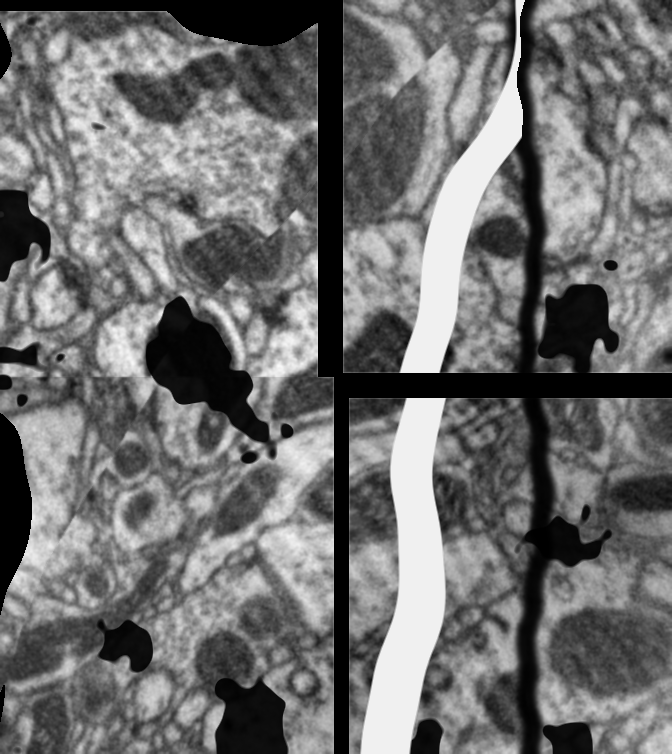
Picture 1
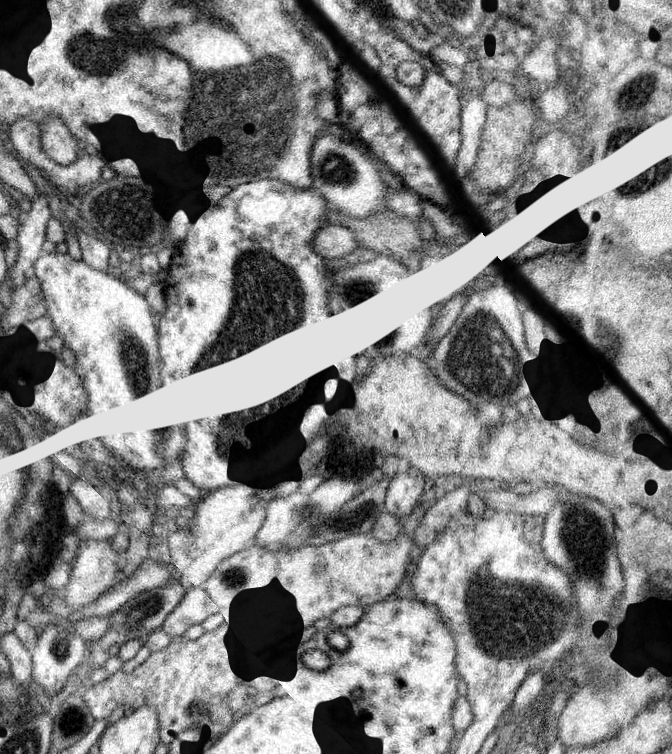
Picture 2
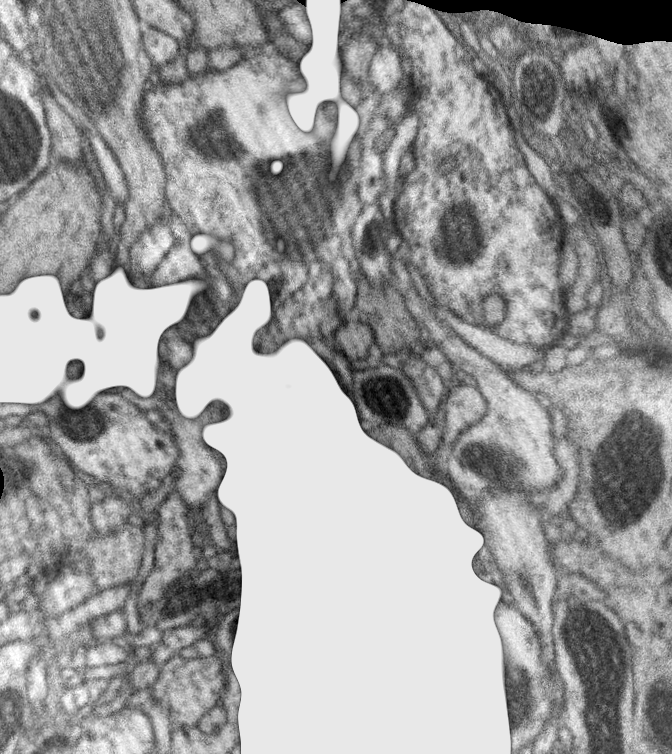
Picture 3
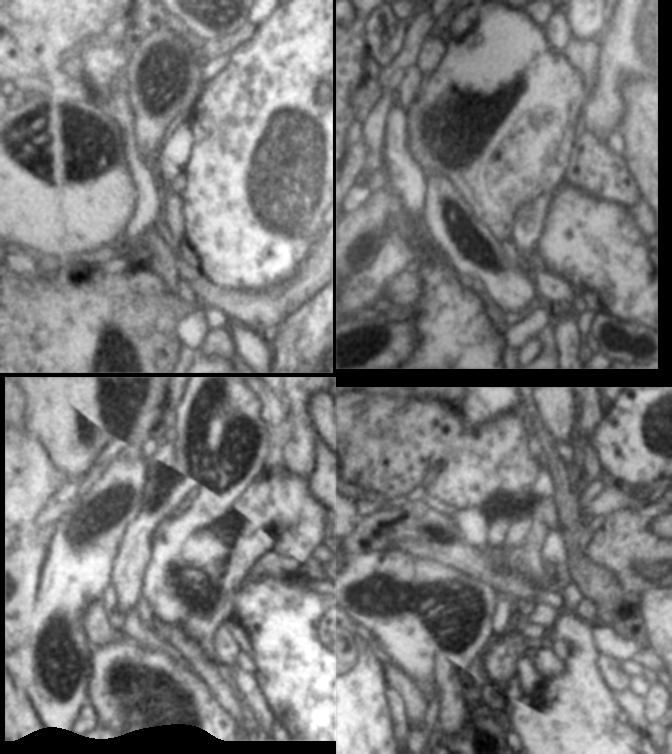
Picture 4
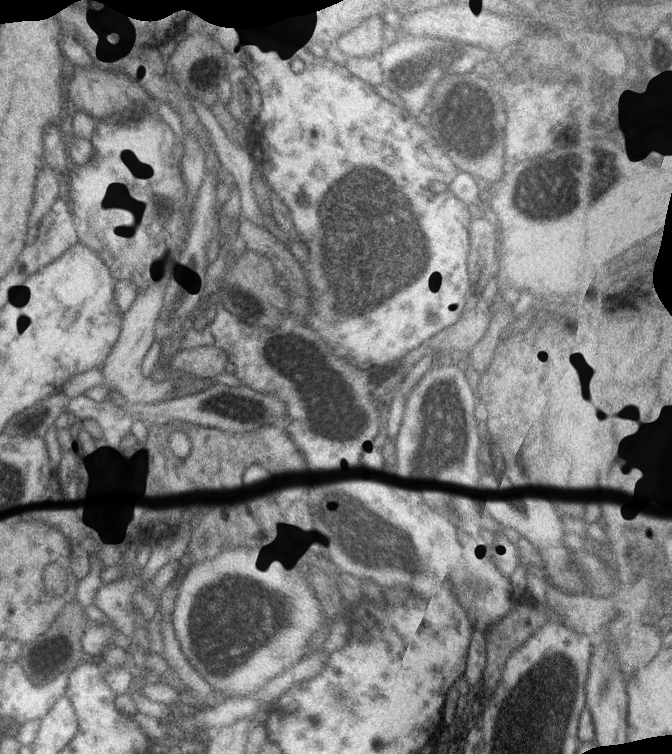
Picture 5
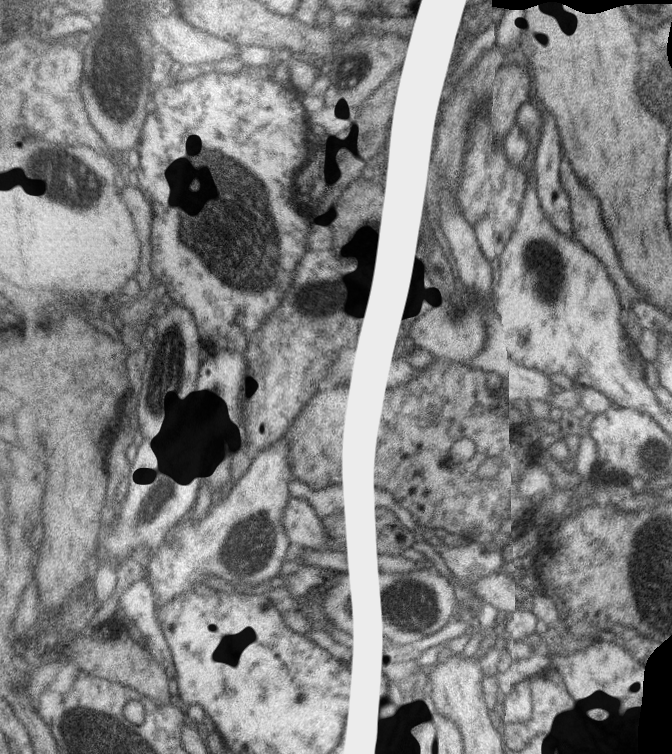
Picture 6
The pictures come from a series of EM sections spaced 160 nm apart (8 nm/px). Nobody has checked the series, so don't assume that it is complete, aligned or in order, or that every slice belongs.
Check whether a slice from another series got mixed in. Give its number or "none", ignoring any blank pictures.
none

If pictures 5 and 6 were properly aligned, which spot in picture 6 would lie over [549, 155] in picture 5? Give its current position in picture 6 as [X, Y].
[42, 141]

